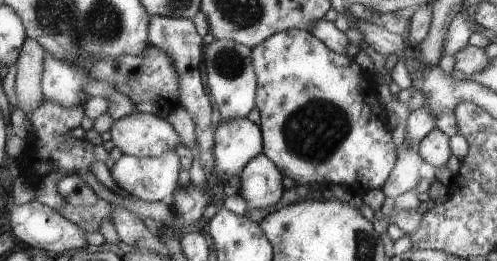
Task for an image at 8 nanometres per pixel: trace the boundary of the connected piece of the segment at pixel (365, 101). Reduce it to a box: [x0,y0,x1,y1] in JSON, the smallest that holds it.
[252,31,397,193]

